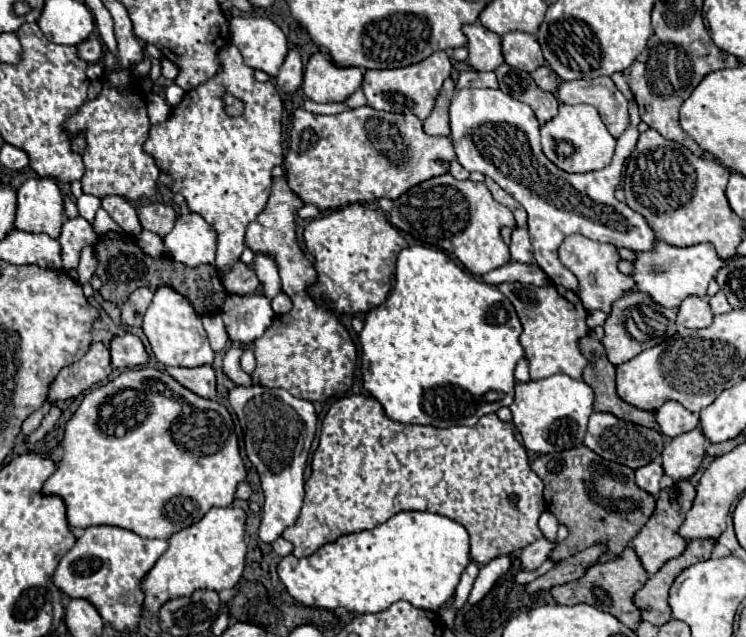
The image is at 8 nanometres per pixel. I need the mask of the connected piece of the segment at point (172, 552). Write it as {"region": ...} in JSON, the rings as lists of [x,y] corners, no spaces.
{"region":[[[212,507],[198,523],[172,533],[168,539],[170,547],[142,579],[142,609],[158,613],[166,601],[190,597],[198,589],[232,589],[244,571],[244,515],[240,507]]]}

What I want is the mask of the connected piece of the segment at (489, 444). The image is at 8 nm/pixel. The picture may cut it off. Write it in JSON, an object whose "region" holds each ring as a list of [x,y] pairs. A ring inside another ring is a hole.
{"region":[[[348,395],[336,399],[324,417],[302,511],[296,523],[284,529],[282,537],[294,545],[296,557],[308,557],[322,545],[348,533],[374,529],[400,511],[430,511],[458,521],[470,533],[470,557],[486,565],[490,559],[524,549],[542,537],[538,527],[538,517],[544,509],[542,489],[542,479],[530,469],[526,449],[516,441],[512,425],[500,421],[496,413],[480,417],[474,427],[436,429],[432,425],[390,421],[374,397]],[[510,493],[520,497],[518,505],[508,501]]]}

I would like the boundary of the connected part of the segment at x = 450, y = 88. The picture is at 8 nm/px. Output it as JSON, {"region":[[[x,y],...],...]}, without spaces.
{"region":[[[446,79],[444,85],[442,85],[442,91],[436,99],[436,107],[432,109],[430,117],[424,119],[424,131],[428,135],[442,135],[442,137],[448,137],[450,135],[450,119],[448,119],[448,105],[452,101],[452,95],[454,95],[454,81],[452,79]]]}

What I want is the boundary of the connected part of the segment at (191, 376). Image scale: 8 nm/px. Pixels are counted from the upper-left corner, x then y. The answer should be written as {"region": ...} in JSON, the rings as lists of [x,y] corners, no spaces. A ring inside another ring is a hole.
{"region":[[[200,365],[200,367],[190,367],[190,369],[182,369],[182,367],[166,367],[166,371],[186,389],[190,389],[192,393],[206,397],[206,399],[214,399],[216,397],[216,377],[214,377],[214,369],[210,365]]]}

